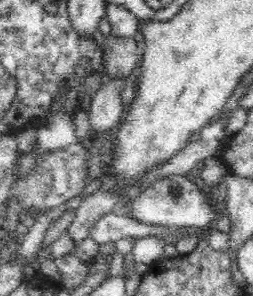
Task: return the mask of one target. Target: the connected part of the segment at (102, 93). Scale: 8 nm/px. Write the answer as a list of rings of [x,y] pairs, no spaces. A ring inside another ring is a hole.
[[[125,78],[105,81],[91,99],[88,113],[90,128],[96,133],[114,132],[124,116],[121,90]]]

